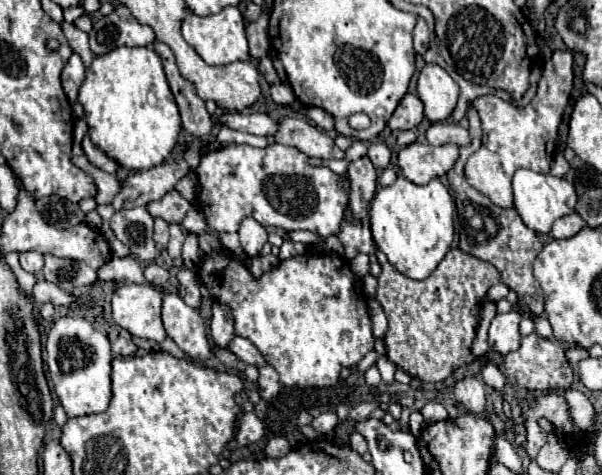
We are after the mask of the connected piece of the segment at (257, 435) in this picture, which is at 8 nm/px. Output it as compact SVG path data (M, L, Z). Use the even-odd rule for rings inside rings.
M244 412L238 428L236 428L236 440L240 446L248 446L252 442L258 442L264 436L264 424L258 420L254 412Z

